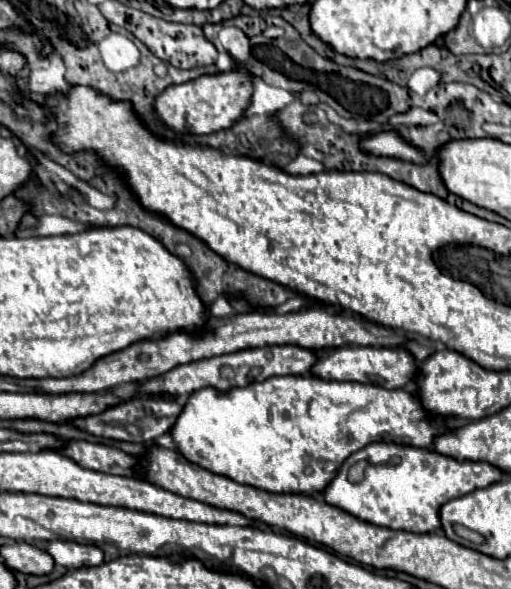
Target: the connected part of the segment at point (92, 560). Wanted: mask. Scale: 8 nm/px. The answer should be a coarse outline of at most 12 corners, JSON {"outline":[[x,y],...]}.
{"outline":[[51,541],[57,565],[81,569],[103,563],[93,545]]}

